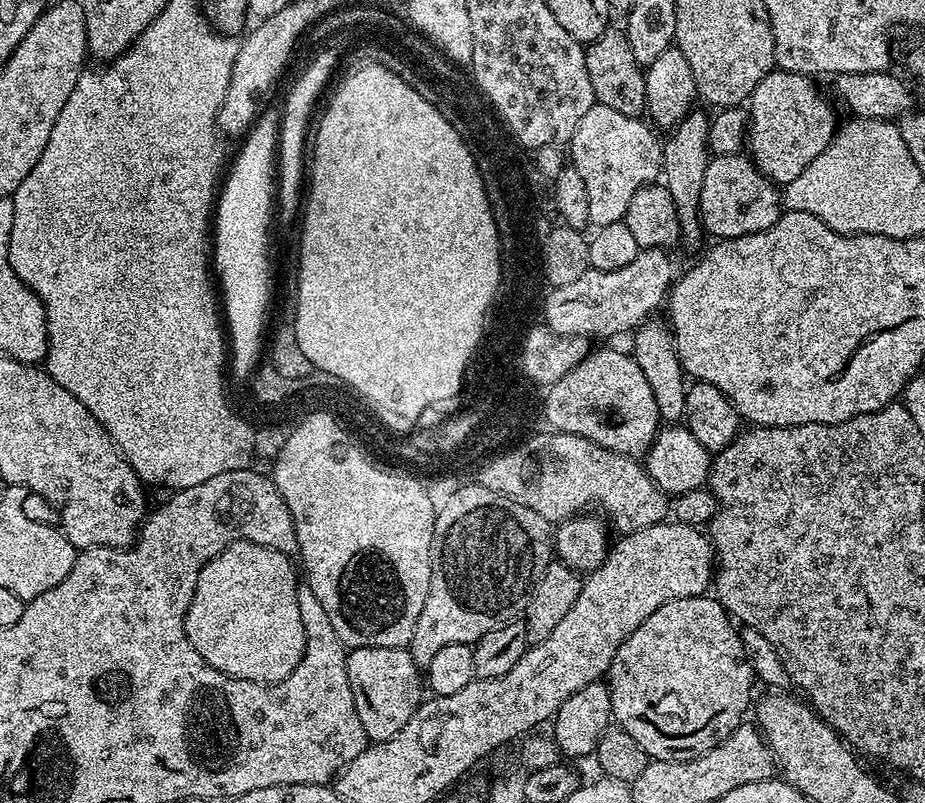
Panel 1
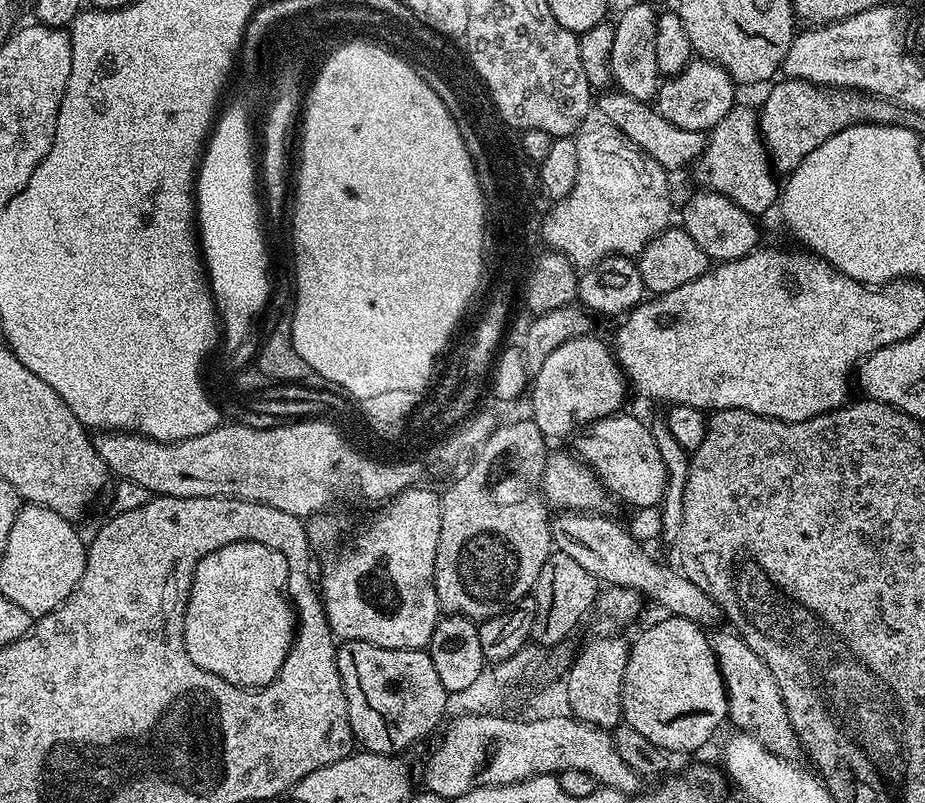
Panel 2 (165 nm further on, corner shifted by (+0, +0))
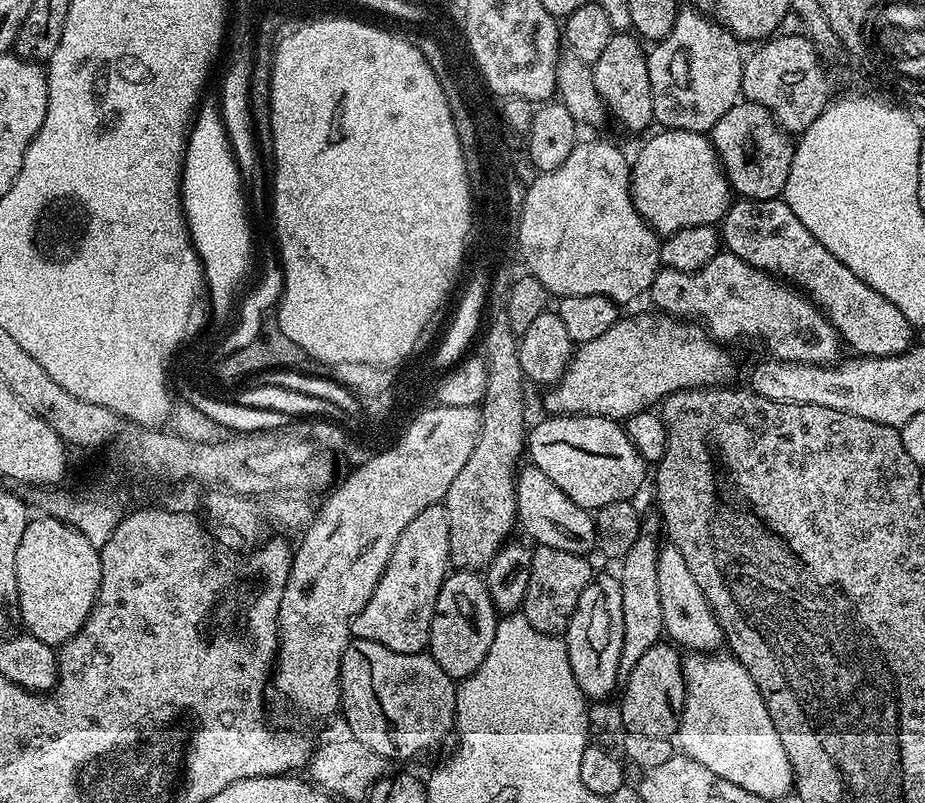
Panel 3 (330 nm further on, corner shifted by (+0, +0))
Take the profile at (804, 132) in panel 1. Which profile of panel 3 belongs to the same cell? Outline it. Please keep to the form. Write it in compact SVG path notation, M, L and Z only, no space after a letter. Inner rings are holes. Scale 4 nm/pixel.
M677 128L660 130L640 148L636 160L631 161L632 169L632 205L638 214L651 226L653 232L661 238L674 235L678 230L686 230L694 226L711 224L719 225L728 212L729 204L733 203L734 193L728 187L724 170L711 139L702 132L687 132Z

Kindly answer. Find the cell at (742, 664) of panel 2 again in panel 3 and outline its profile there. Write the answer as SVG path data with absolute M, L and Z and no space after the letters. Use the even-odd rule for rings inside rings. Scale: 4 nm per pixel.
M671 542L665 543L658 554L658 599L662 602L662 622L667 639L675 642L681 649L688 648L684 650L692 654L712 654L719 649L716 648L719 644L725 643L724 631L708 605L706 594L702 594L698 582L694 582L694 574L690 574L690 566L686 566L686 558L682 558L682 550L675 548Z

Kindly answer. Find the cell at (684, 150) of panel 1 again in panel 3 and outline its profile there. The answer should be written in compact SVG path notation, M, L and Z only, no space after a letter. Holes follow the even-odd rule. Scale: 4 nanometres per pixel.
M691 6L681 7L676 13L672 33L663 36L651 45L648 57L650 74L650 94L654 102L653 121L665 129L677 128L687 132L711 133L712 128L741 99L742 70L745 57L740 56L741 41L737 40L728 29Z

